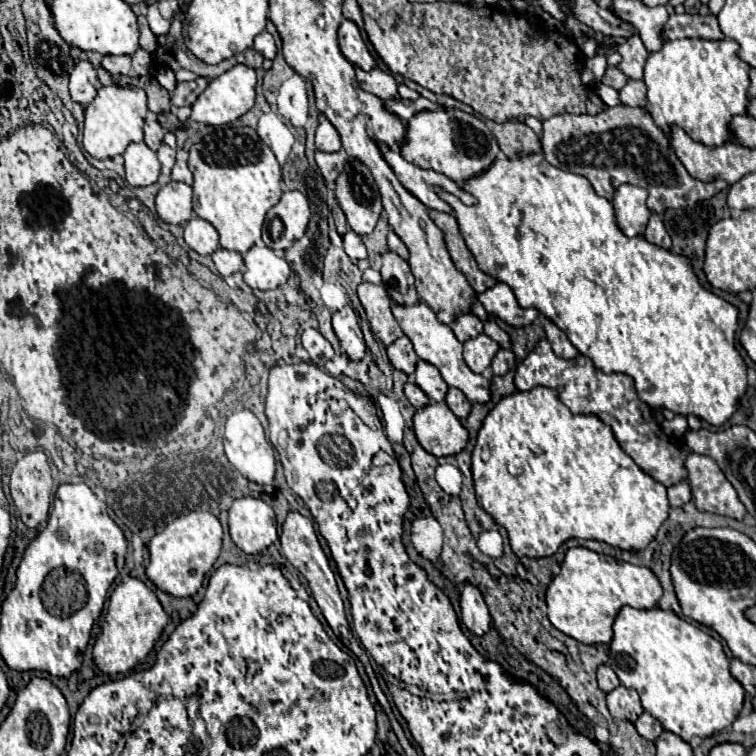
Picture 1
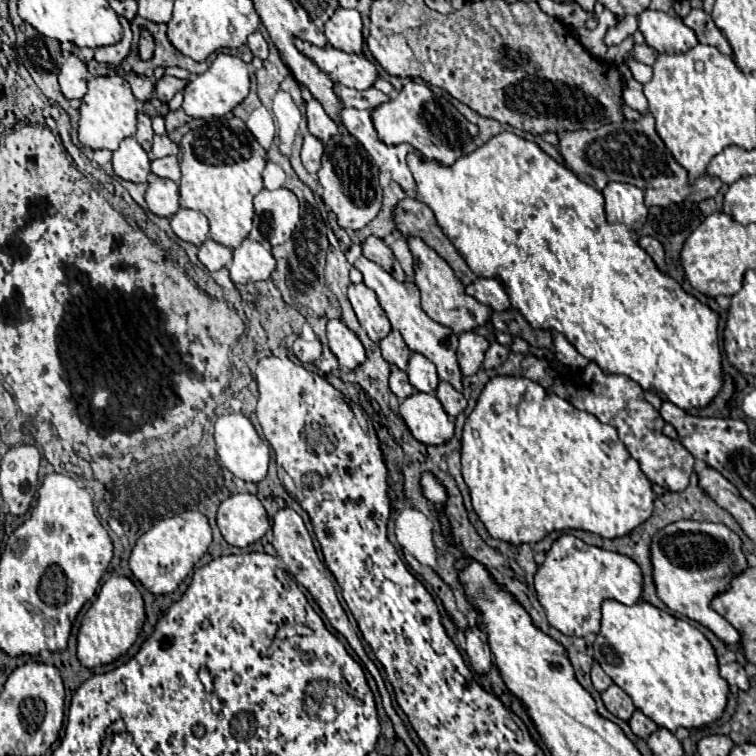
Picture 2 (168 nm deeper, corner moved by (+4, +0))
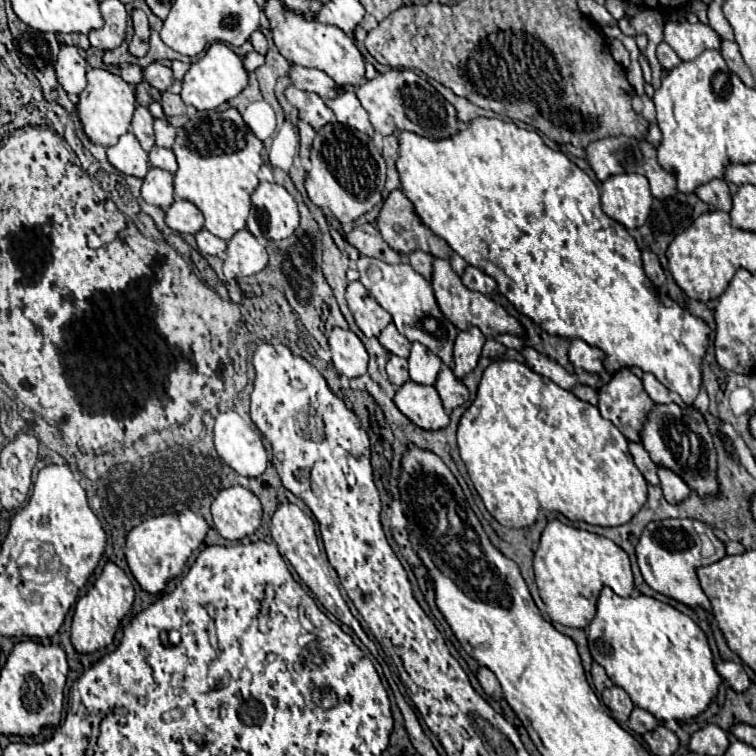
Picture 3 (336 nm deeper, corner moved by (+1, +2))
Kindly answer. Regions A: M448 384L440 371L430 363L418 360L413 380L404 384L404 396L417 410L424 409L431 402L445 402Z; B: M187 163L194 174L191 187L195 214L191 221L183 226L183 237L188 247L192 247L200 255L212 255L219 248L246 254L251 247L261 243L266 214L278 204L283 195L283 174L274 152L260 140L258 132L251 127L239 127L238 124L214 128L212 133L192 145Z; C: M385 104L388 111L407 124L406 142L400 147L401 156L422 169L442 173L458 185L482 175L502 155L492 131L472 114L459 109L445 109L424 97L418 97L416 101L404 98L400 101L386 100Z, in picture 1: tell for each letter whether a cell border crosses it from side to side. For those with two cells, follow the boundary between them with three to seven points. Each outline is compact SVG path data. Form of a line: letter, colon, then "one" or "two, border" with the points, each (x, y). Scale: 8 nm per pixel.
A: two, border (413, 380), (422, 391), (431, 401)
B: two, border (195, 216), (203, 218), (215, 229), (221, 247)
C: two, border (443, 108), (440, 110), (421, 110), (406, 123)

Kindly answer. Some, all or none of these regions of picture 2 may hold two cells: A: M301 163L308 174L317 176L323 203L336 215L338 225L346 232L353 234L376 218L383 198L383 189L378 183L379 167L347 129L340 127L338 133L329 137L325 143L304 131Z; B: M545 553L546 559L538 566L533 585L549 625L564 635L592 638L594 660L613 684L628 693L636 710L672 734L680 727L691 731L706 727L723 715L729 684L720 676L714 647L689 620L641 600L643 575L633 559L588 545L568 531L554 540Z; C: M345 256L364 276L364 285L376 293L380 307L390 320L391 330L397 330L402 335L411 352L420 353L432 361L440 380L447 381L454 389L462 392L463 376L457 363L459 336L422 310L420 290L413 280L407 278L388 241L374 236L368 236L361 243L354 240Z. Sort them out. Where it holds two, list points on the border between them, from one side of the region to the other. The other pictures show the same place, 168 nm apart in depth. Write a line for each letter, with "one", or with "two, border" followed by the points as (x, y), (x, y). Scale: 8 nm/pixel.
A: two, border (324, 143), (323, 152), (320, 157), (320, 166), (316, 174)
B: two, border (640, 600), (628, 605), (614, 598), (606, 598), (600, 605), (599, 629), (591, 637)
C: two, border (360, 243), (361, 252), (365, 256), (381, 265), (398, 280), (408, 279)

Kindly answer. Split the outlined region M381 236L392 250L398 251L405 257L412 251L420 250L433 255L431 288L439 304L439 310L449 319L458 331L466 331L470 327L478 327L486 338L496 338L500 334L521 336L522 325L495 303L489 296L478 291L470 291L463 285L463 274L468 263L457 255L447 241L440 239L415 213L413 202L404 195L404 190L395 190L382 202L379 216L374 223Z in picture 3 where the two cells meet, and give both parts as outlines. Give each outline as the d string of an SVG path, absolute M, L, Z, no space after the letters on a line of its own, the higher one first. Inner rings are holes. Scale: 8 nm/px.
M404 190L391 192L389 197L382 202L382 208L374 224L392 250L398 251L398 253L403 254L404 257L415 250L425 251L425 253L433 255L433 258L446 259L446 261L451 264L453 271L459 275L459 278L463 277L468 263L451 249L447 241L440 239L440 237L435 235L435 233L423 223L415 213L413 202L411 202L407 195L404 195Z
M434 258L432 261L431 288L435 299L439 304L439 310L446 319L449 319L458 331L466 331L470 327L478 327L486 338L496 338L500 334L511 334L521 336L522 325L503 309L502 305L495 303L489 296L483 295L478 291L470 291L459 275L453 271L451 264L446 259Z

